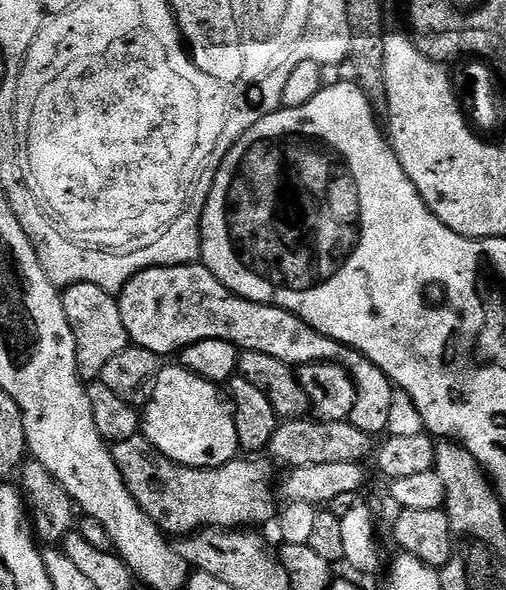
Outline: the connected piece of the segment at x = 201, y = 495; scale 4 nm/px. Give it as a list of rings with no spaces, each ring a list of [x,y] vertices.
[[[142,434],[114,445],[111,457],[129,494],[164,533],[176,532],[176,537],[182,538],[205,528],[247,530],[276,519],[275,496],[271,493],[272,465],[266,459],[236,458],[219,468],[186,468],[165,458]]]

